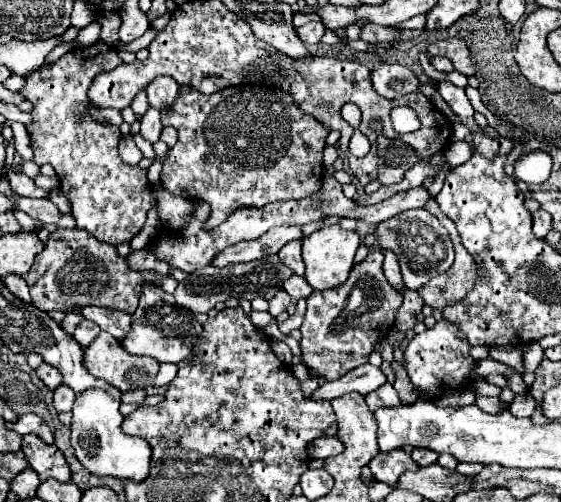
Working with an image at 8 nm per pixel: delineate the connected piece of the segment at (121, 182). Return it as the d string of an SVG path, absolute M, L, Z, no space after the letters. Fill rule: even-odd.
M93 43L91 47L75 47L67 51L49 69L35 71L27 77L23 95L33 103L33 123L29 125L31 147L37 165L53 165L61 179L61 191L71 203L71 213L79 229L95 235L109 245L129 243L145 225L147 213L157 205L153 187L147 179L147 169L139 165L127 165L117 153L121 139L119 127L97 125L87 115L87 89L95 75L119 67L123 61L117 51L105 43ZM75 113L83 113L85 121L77 125Z

